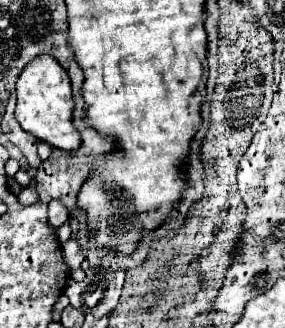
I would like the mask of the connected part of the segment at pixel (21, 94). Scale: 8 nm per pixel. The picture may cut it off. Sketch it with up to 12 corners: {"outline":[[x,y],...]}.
{"outline":[[54,56],[28,62],[16,82],[16,120],[68,152],[70,78]]}

